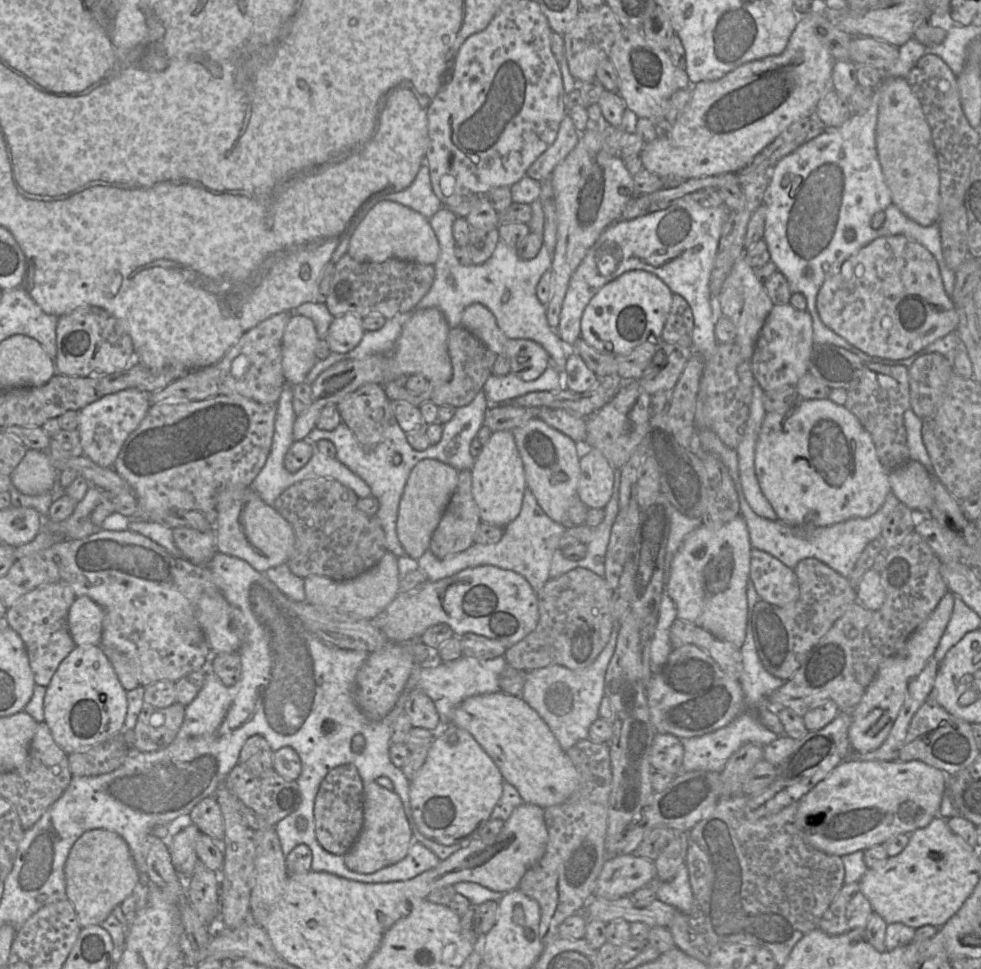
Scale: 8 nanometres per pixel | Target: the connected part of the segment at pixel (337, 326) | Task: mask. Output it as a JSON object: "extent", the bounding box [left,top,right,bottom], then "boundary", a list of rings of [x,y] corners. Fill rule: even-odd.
{"extent":[326,313,366,353],"boundary":[[[353,313],[333,318],[326,338],[331,352],[346,353],[360,343],[366,331],[362,319]]]}

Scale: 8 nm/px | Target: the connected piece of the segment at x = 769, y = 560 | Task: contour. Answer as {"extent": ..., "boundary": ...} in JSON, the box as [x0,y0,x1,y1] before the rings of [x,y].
{"extent":[749,548,799,607],"boundary":[[[752,548],[749,577],[760,599],[772,605],[783,607],[799,598],[794,570],[767,552]]]}

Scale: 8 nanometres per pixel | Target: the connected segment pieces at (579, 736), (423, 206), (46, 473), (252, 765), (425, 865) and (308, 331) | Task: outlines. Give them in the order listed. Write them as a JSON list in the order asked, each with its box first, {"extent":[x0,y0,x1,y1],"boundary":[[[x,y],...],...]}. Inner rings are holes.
[{"extent":[521,623,618,752],"boundary":[[[615,623],[607,645],[587,668],[571,670],[551,665],[526,671],[521,698],[544,720],[565,752],[578,741],[588,739],[589,727],[599,718],[599,706],[605,695],[605,675],[616,649],[617,628],[618,623]]]},{"extent":[363,162,443,219],"boundary":[[[426,162],[421,165],[412,184],[399,192],[381,195],[371,198],[363,203],[368,207],[374,201],[393,201],[419,212],[425,218],[430,219],[443,206],[432,189],[430,171]]]},{"extent":[10,449,57,496],"boundary":[[[29,449],[22,458],[20,463],[16,466],[10,474],[12,485],[15,486],[21,493],[35,496],[50,491],[55,483],[57,477],[57,470],[52,465],[47,451]]]},{"extent":[240,735,274,774],"boundary":[[[253,735],[244,743],[240,755],[240,765],[254,774],[269,772],[273,768],[274,751],[261,735]]]},{"extent":[361,840,440,883],"boundary":[[[414,840],[405,858],[374,873],[361,876],[364,883],[387,883],[412,879],[436,867],[440,858],[424,844]]]},{"extent":[282,315,319,385],"boundary":[[[293,315],[282,338],[282,369],[289,385],[303,383],[318,361],[315,350],[319,342],[312,319]]]}]

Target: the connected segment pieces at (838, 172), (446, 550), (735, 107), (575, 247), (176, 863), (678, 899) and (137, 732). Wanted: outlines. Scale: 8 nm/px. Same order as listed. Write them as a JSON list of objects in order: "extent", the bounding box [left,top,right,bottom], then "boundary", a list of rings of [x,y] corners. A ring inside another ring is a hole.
[{"extent":[762,88,961,367],"boundary":[[[877,88],[874,90],[871,105],[864,113],[853,113],[840,127],[825,130],[783,157],[772,168],[763,198],[766,216],[762,239],[767,245],[770,261],[775,264],[777,271],[785,276],[791,293],[805,296],[806,311],[812,318],[814,343],[833,344],[854,353],[863,362],[888,366],[909,367],[918,357],[932,352],[947,356],[951,361],[952,354],[961,346],[955,331],[937,339],[907,359],[886,359],[870,356],[851,345],[824,325],[817,311],[817,295],[824,281],[839,273],[843,262],[862,247],[884,236],[903,235],[924,246],[937,261],[945,292],[951,295],[954,287],[955,272],[949,269],[944,261],[937,223],[921,226],[892,203],[892,194],[885,182],[876,148],[880,97],[881,92]],[[879,211],[885,213],[885,221],[879,229],[873,229],[870,226],[871,217]],[[847,229],[855,231],[854,240],[845,239],[844,233]],[[806,267],[813,271],[811,278],[804,275]]]},{"extent":[429,470,480,559],"boundary":[[[461,470],[457,486],[432,534],[429,549],[438,559],[465,551],[475,543],[480,523],[479,510],[472,495],[471,470]]]},{"extent":[639,11,835,180],"boundary":[[[808,11],[799,17],[780,55],[745,63],[715,81],[698,82],[670,131],[660,132],[654,141],[644,144],[639,154],[643,168],[662,179],[682,180],[739,172],[791,124],[815,114],[818,102],[831,87],[835,62],[818,37],[817,29],[825,21],[829,17]]]},{"extent":[546,124,635,330],"boundary":[[[589,124],[576,147],[551,173],[557,217],[557,242],[552,254],[551,297],[546,307],[548,325],[556,330],[569,280],[603,231],[616,222],[635,193],[632,176],[624,161],[606,153],[600,142],[600,125]]]},{"extent":[167,823,199,877],"boundary":[[[191,823],[167,844],[173,867],[180,877],[190,877],[199,861],[195,849],[199,833],[198,827]]]},{"extent":[644,862,694,915],"boundary":[[[686,862],[679,868],[670,881],[661,881],[657,877],[644,887],[651,887],[657,894],[657,899],[677,908],[689,915],[694,905],[694,895],[690,884]]]},{"extent":[133,703,185,752],"boundary":[[[143,703],[133,729],[134,749],[140,752],[155,752],[168,747],[175,739],[184,721],[184,715],[185,706],[180,703],[174,703],[166,708],[157,708]]]}]

